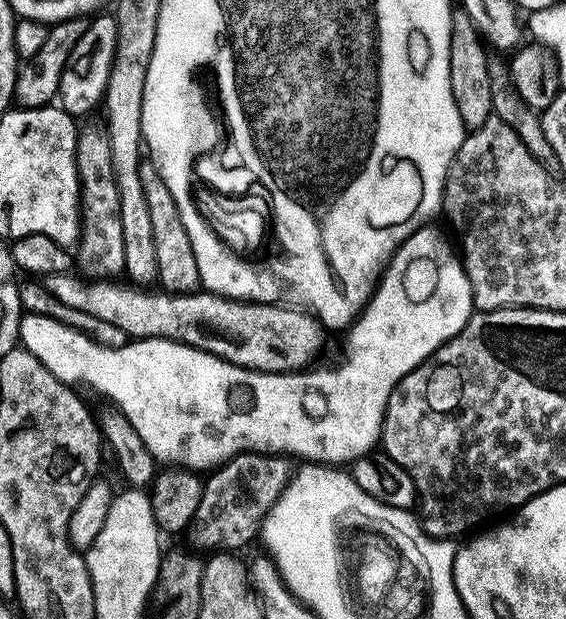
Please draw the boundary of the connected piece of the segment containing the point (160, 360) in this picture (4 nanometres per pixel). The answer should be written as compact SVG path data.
M427 223L421 226L420 229L414 230L412 234L404 240L403 243L400 244L399 249L396 250L395 253L392 254L390 260L387 262L386 268L383 270L382 276L379 278L378 284L375 286L374 292L369 296L366 304L364 305L362 312L359 316L356 317L354 321L352 321L350 328L347 330L346 335L348 335L348 342L344 345L344 362L341 363L337 369L316 369L313 373L306 373L307 371L287 371L285 373L259 373L256 369L244 369L241 365L235 365L234 363L230 363L229 361L223 361L221 357L216 357L213 353L208 353L205 349L196 349L193 345L184 345L181 341L169 341L167 337L145 337L143 339L132 339L129 340L127 345L123 345L122 347L118 347L115 349L114 347L110 347L109 345L99 345L93 337L88 336L86 333L81 333L78 329L71 329L69 325L63 325L62 323L58 323L54 319L50 319L46 315L38 315L37 313L24 313L23 316L20 318L20 335L18 338L19 344L23 346L23 348L27 349L29 353L33 353L38 360L41 361L43 365L45 365L50 372L56 376L57 382L63 383L65 381L65 386L68 387L76 387L72 385L76 385L79 383L80 380L84 380L86 384L89 385L90 388L93 389L96 393L101 393L104 397L109 397L110 400L116 404L115 408L119 410L119 412L123 413L126 419L130 419L130 423L134 427L134 431L138 431L138 435L142 435L142 443L146 443L146 447L152 452L152 456L156 458L157 462L160 463L167 463L169 466L172 467L187 467L193 471L205 471L204 469L208 469L207 471L215 470L217 467L224 464L224 462L229 461L232 457L237 457L240 453L270 453L273 455L293 455L294 453L298 457L305 457L302 458L305 462L308 463L323 463L329 467L344 467L347 466L349 463L353 461L357 461L359 457L366 457L369 456L373 452L372 449L375 447L377 448L378 442L381 440L383 426L384 426L384 412L386 411L386 407L388 406L388 400L390 399L390 395L392 394L392 388L397 385L402 378L407 375L407 373L411 372L412 369L418 367L421 363L423 363L437 348L441 345L444 345L448 340L452 337L459 335L459 332L462 331L464 325L467 323L468 318L474 313L474 306L472 304L472 288L470 287L470 283L468 282L468 276L466 275L466 271L464 270L462 264L462 257L461 254L458 252L457 246L455 244L452 245L448 242L448 237L446 234L443 233L440 229L435 229L432 226L432 223Z

